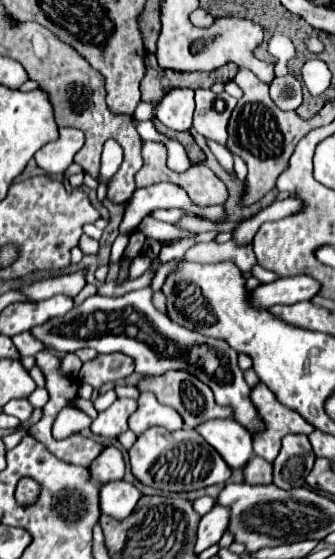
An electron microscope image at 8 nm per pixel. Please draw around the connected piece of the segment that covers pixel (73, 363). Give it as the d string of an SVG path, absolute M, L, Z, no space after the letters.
M67 354L67 356L63 358L63 368L65 368L65 374L67 374L67 376L77 378L77 374L79 374L79 370L81 370L81 360L79 360L79 356L77 356L77 354Z

